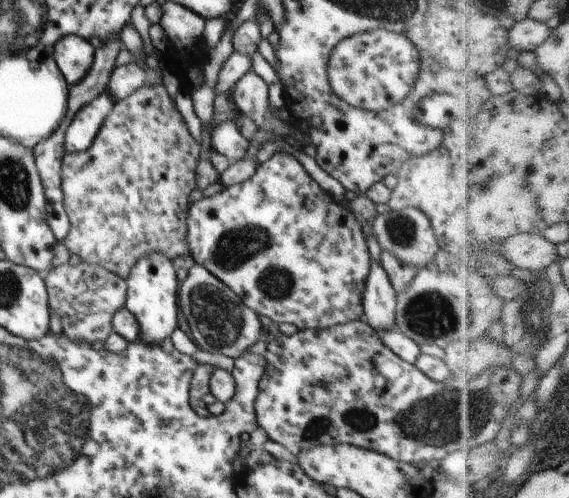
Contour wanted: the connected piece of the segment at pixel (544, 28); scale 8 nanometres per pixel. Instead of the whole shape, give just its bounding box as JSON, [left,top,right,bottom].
[511,17,553,53]

